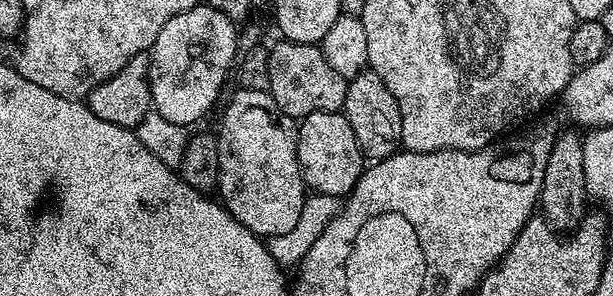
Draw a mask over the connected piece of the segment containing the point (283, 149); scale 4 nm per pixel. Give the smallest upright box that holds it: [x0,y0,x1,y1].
[217,87,305,237]

